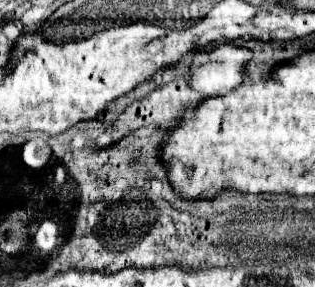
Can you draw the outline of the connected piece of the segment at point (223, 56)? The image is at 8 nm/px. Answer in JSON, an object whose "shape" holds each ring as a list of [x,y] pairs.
{"shape":[[[223,44],[209,52],[201,52],[191,70],[191,86],[207,94],[227,94],[243,84],[252,56],[251,50],[235,44]]]}

